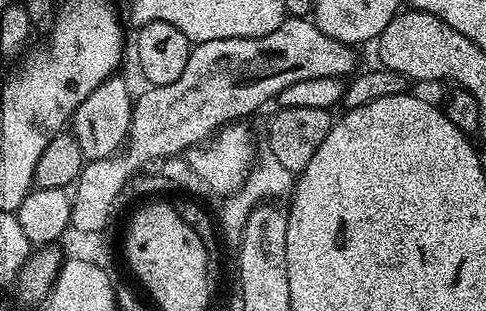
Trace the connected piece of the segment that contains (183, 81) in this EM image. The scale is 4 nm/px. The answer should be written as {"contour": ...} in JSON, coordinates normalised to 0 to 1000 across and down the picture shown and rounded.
{"contour":[[[588,55],[574,90],[566,90],[566,103],[549,103],[549,116],[453,122],[403,138],[391,158],[385,219],[377,219],[368,257],[354,270],[307,277],[290,305],[280,305],[265,441],[255,479],[228,508],[177,518],[146,624],[150,666],[142,723],[167,730],[169,740],[200,740],[218,714],[235,627],[247,624],[247,608],[261,592],[267,569],[296,550],[305,521],[321,524],[356,498],[379,498],[395,476],[414,469],[424,450],[436,447],[457,408],[508,383],[504,376],[525,363],[543,328],[560,331],[570,302],[591,283],[591,270],[607,270],[615,257],[656,257],[656,244],[716,254],[737,222],[735,174],[726,161],[733,158],[720,138],[689,129],[673,116],[673,103],[656,103],[652,80],[636,58],[597,55]]]}

